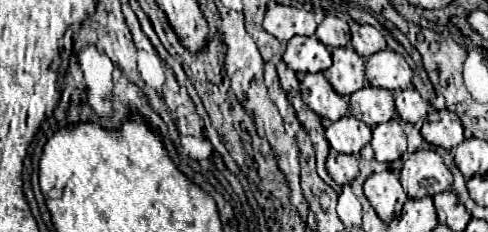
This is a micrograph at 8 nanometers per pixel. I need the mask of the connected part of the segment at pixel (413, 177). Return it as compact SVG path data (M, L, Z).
M417 150L403 164L401 184L409 198L423 198L451 190L453 176L437 152Z

